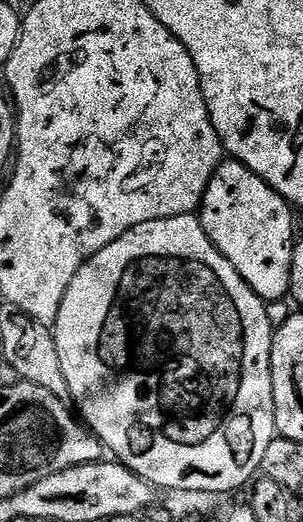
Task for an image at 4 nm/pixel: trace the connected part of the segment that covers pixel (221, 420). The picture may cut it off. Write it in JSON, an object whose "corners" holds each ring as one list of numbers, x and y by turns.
{"corners":[[198,214,145,221,145,225,129,229,129,233,113,241,113,245,97,252,77,273,77,277,73,277,61,301,53,334,57,357,61,357,61,373,65,373,69,393,77,411,79,406,78,414,82,422,90,428,104,448,110,454,112,451,115,454,112,456,133,473,147,479,157,489,205,490,219,494,234,493,238,487,246,488,256,478,263,466,265,449,269,449,269,445,277,437,271,376,273,328,267,316,267,303,243,280,241,273,237,273,237,269,229,265,229,261,215,248,213,241,209,241]]}

